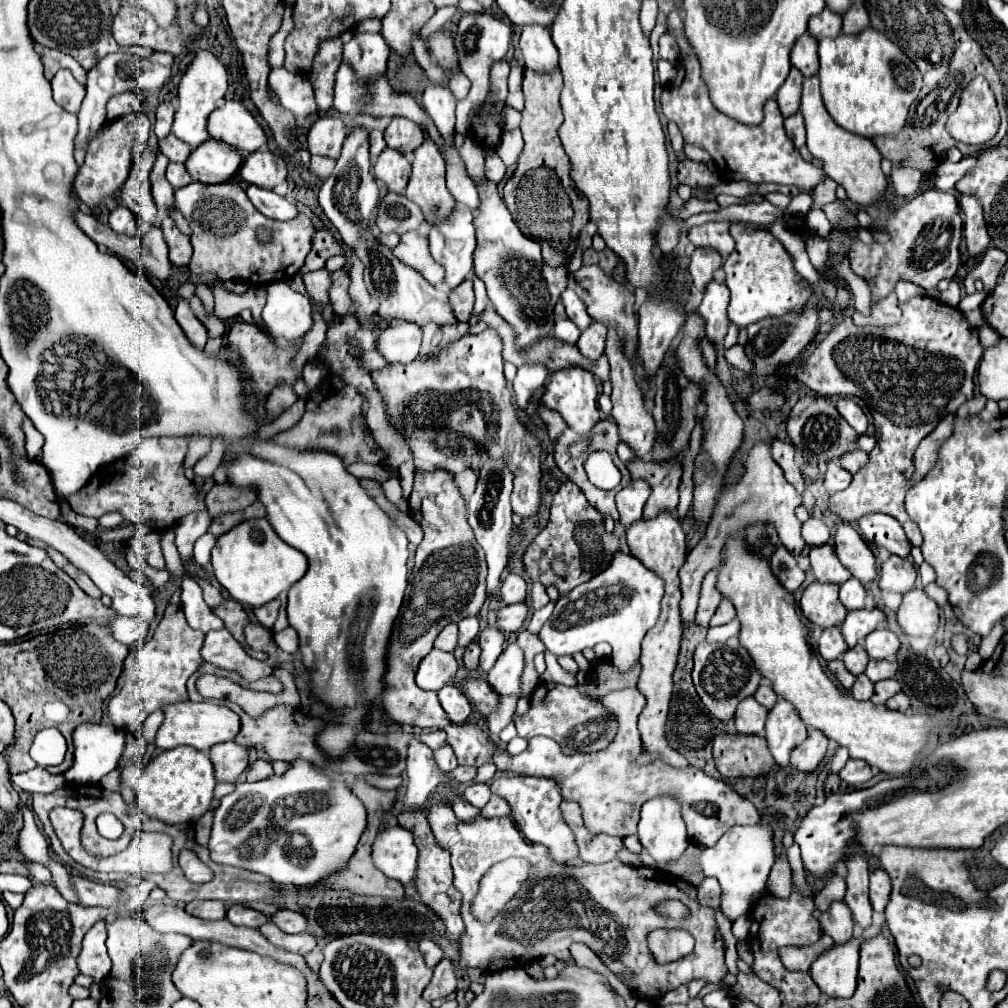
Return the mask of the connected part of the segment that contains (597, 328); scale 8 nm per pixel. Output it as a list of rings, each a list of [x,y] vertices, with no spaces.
[[[592,322],[582,334],[580,334],[580,340],[578,340],[578,348],[580,352],[590,358],[590,360],[598,360],[602,354],[604,354],[604,342],[606,342],[606,326],[604,324],[598,324],[598,322]]]

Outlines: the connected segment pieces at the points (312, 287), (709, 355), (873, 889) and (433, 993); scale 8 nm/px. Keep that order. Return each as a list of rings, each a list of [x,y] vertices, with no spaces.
[[[326,268],[318,272],[306,272],[306,286],[312,298],[318,302],[328,302],[328,288],[330,288],[330,274]]]
[[[702,338],[700,346],[702,346],[702,354],[704,354],[704,358],[706,358],[706,364],[708,364],[708,368],[710,368],[710,370],[714,370],[714,366],[716,366],[716,350],[714,344],[712,344],[710,340]]]
[[[878,868],[878,870],[870,872],[870,902],[876,912],[886,910],[890,892],[892,892],[892,882],[890,882],[890,876],[886,874],[886,870]]]
[[[450,958],[440,960],[440,964],[434,968],[434,976],[430,980],[430,984],[426,986],[424,994],[428,1002],[436,1000],[436,998],[446,998],[450,992],[456,990],[456,972],[454,972],[454,964]]]

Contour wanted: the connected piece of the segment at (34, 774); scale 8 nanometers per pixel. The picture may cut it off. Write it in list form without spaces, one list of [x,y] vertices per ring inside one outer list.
[[[36,766],[34,770],[24,772],[24,774],[11,774],[10,778],[16,788],[26,790],[26,792],[30,792],[30,794],[34,794],[34,792],[50,794],[50,792],[62,788],[64,782],[66,782],[64,776],[50,774],[50,772],[46,772],[46,768],[42,768],[42,766]]]

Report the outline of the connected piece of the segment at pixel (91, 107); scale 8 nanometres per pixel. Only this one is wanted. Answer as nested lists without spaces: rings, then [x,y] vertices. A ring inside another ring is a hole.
[[[118,52],[118,54],[110,54],[104,56],[90,72],[88,72],[88,88],[86,88],[86,98],[82,102],[82,108],[78,112],[78,136],[76,136],[76,162],[82,164],[84,162],[84,150],[88,146],[88,140],[92,136],[96,136],[98,128],[102,128],[102,124],[106,122],[106,102],[116,96],[122,94],[126,90],[136,90],[138,88],[138,76],[140,76],[142,68],[140,68],[140,58],[126,54],[126,52]]]

